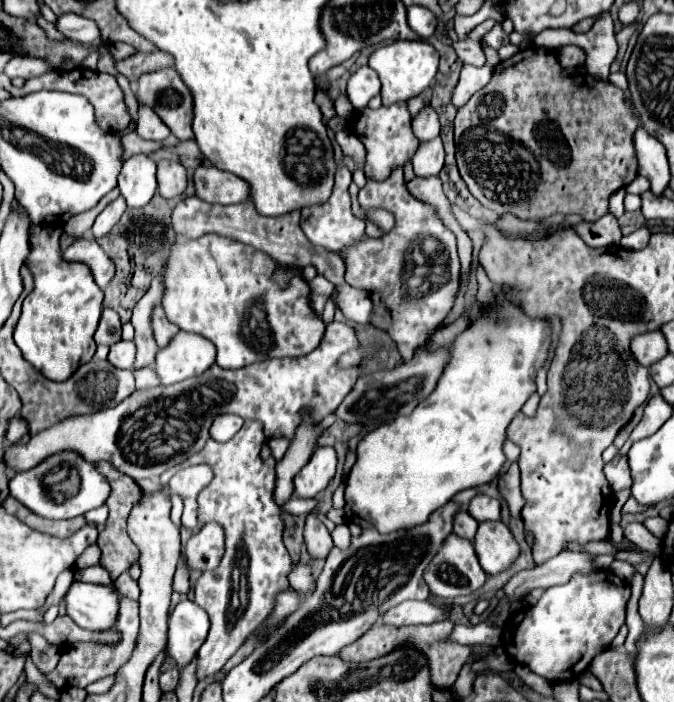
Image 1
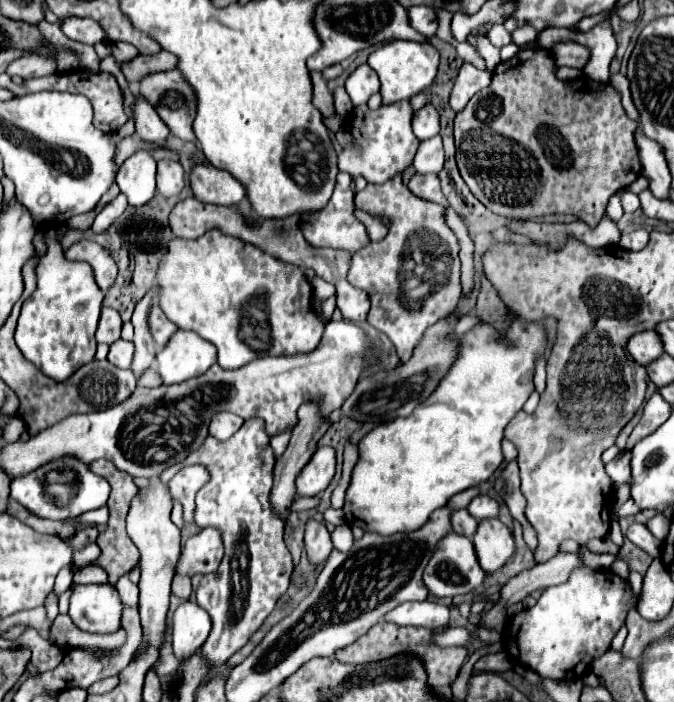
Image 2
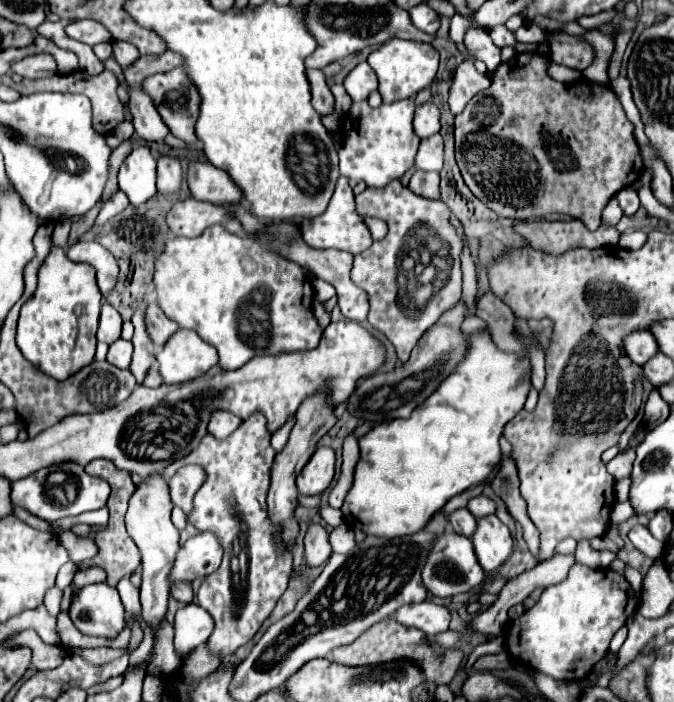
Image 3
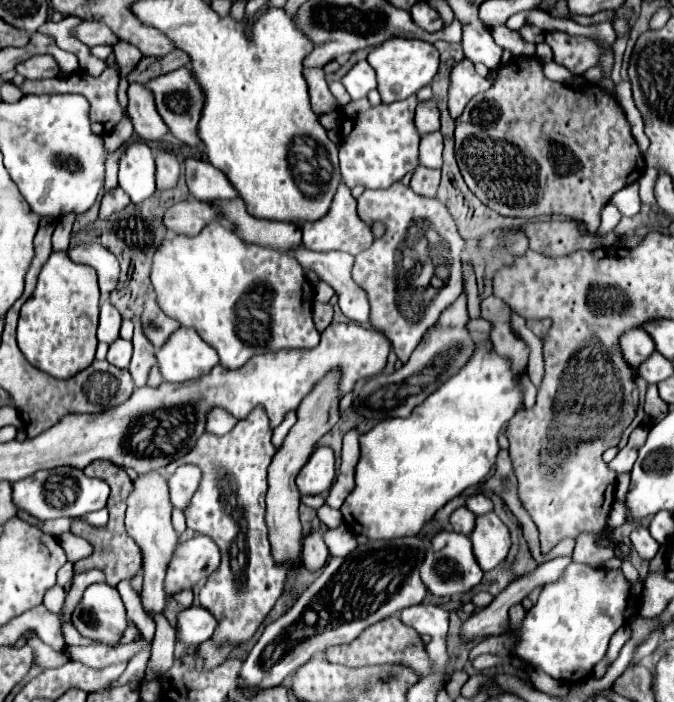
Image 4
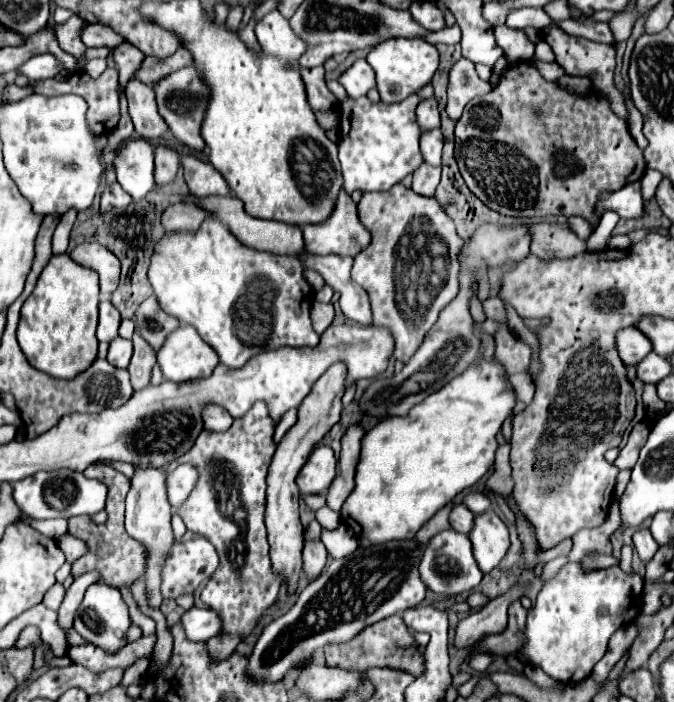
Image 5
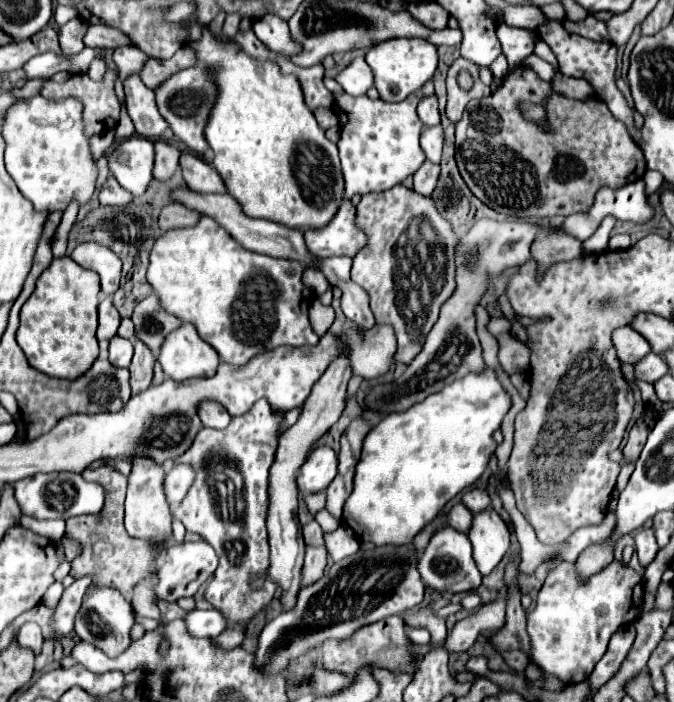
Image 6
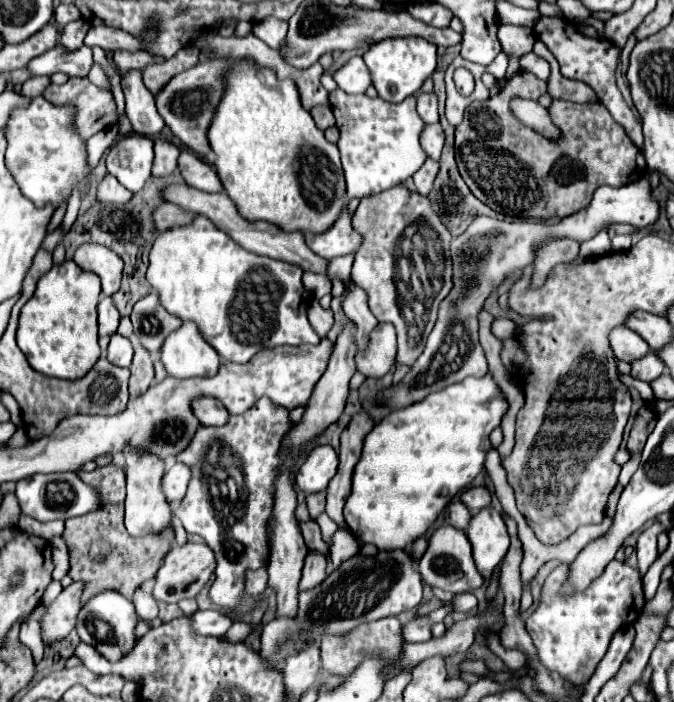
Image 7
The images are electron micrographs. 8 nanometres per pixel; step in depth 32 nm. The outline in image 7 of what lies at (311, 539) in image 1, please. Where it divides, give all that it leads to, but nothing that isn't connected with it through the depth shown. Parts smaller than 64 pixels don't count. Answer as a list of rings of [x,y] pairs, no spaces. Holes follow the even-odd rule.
[[[308,550],[300,580],[300,590],[314,588],[316,584],[320,584],[320,580],[324,580],[324,576],[326,576],[326,552]]]

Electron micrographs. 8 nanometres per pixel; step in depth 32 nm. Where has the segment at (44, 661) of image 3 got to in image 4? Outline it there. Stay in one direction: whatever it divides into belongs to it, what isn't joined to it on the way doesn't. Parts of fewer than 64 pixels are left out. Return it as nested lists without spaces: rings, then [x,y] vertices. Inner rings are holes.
[[[34,632],[26,636],[26,644],[34,650],[34,664],[36,664],[38,668],[42,668],[42,670],[46,670],[46,668],[56,668],[56,666],[64,664],[64,660],[68,658],[66,652],[58,652],[58,650],[54,650],[52,646],[44,644]]]

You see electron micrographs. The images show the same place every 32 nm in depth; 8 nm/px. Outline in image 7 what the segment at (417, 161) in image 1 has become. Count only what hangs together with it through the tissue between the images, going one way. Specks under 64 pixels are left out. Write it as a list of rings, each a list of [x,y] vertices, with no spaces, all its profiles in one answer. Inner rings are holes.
[[[432,124],[432,126],[426,126],[420,134],[420,144],[424,148],[424,152],[428,154],[428,158],[432,160],[440,160],[440,152],[442,152],[442,146],[444,146],[444,130],[440,124]]]

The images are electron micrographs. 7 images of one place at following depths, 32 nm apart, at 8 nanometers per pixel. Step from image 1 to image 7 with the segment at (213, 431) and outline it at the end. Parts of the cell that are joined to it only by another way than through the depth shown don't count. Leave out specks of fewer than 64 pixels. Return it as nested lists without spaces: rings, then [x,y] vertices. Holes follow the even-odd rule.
[[[212,398],[196,400],[194,412],[202,426],[224,426],[230,416],[228,410],[218,400],[212,400]]]

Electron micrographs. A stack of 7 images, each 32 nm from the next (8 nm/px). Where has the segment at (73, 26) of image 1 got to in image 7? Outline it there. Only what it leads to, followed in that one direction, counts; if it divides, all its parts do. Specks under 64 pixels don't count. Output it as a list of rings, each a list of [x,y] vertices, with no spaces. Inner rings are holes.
[[[92,26],[84,38],[86,46],[100,46],[102,50],[140,50],[140,40],[132,40],[132,36],[128,36],[122,30],[116,28],[108,28],[108,26]]]

